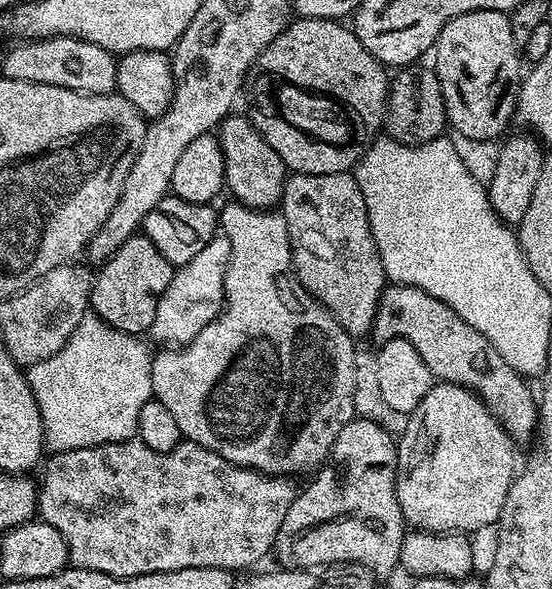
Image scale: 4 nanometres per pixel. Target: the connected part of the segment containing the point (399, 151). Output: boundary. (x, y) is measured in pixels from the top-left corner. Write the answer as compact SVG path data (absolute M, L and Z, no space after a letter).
M445 136L423 145L401 145L393 139L385 140L375 140L375 145L363 152L356 176L387 278L399 285L428 291L428 295L440 299L440 303L448 303L448 307L452 307L468 327L476 327L496 351L505 354L506 345L511 344L512 352L520 352L521 343L514 341L522 333L514 322L514 272L523 268L524 261L518 255L506 257L506 245L515 244L516 233L494 213L487 186L470 174L469 167Z

